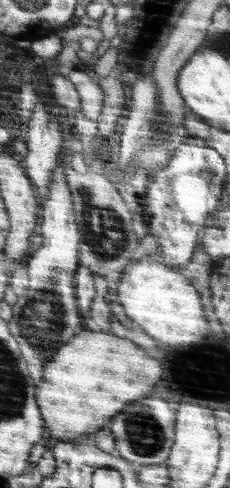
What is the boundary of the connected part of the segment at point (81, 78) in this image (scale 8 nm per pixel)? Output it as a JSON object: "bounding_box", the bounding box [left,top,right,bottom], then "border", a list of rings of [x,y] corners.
{"bounding_box":[67,69,105,121],"border":[[[79,69],[69,70],[67,77],[74,84],[76,92],[79,94],[82,115],[85,118],[97,121],[105,105],[105,95],[102,92],[100,83],[85,71]]]}

